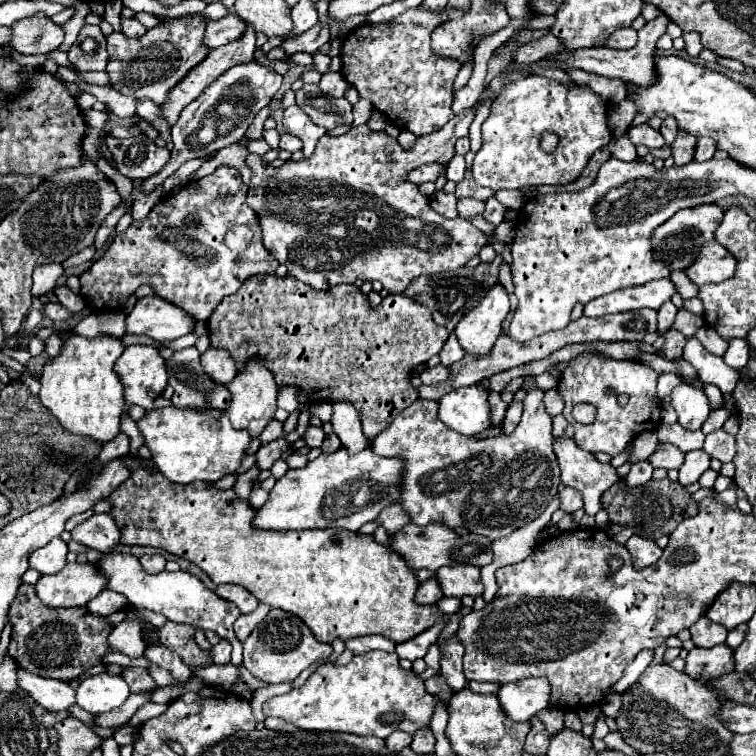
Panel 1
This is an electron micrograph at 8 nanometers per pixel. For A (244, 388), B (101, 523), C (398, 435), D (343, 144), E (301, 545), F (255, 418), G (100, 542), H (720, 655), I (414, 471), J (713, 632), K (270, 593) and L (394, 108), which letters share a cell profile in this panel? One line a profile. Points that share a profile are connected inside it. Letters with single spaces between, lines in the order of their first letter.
A F
B G
C I
D
E K
H
J
L

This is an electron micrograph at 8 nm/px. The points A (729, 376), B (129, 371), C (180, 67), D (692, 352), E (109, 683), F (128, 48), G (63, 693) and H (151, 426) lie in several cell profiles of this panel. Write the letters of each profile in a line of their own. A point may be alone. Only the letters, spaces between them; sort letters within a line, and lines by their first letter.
A D
B
C F
E
G
H

